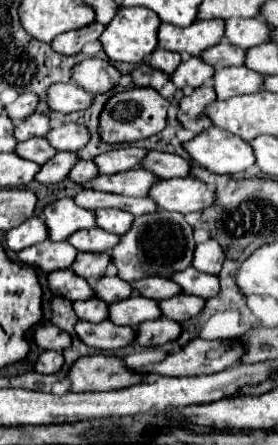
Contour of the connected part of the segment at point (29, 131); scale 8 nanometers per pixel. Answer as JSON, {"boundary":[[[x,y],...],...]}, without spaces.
{"boundary":[[[35,112],[33,116],[29,116],[21,124],[17,124],[17,140],[25,142],[25,140],[35,138],[35,136],[45,136],[49,130],[51,130],[49,116]]]}

